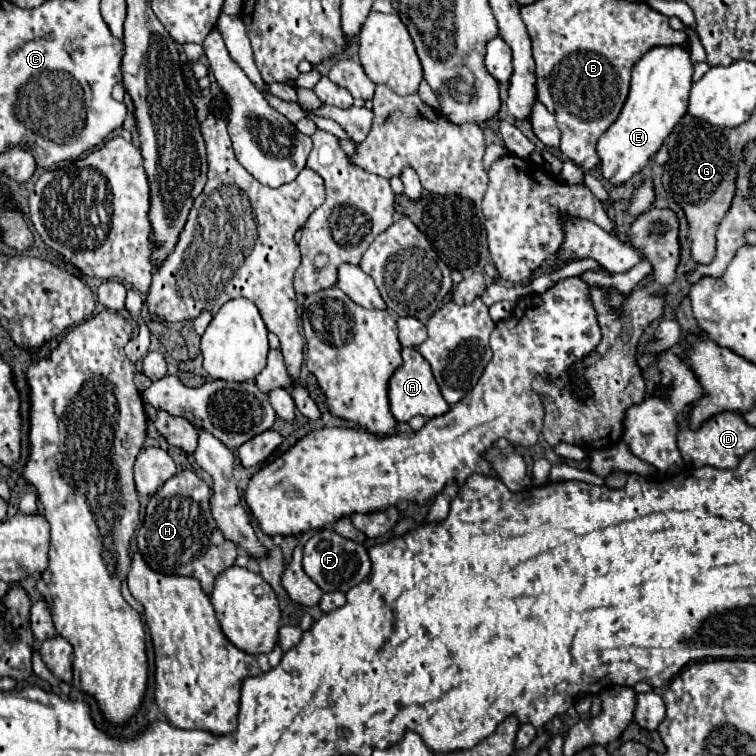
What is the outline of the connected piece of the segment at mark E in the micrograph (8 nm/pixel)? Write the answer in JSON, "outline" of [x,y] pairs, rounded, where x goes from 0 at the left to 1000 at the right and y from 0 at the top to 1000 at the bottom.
{"outline":[[[907,58],[894,61],[865,61],[854,69],[836,90],[836,111],[828,138],[817,159],[791,185],[794,222],[804,241],[823,243],[847,228],[854,214],[870,201],[878,185],[886,180],[892,167],[910,146],[913,114],[915,114],[918,85]]]}

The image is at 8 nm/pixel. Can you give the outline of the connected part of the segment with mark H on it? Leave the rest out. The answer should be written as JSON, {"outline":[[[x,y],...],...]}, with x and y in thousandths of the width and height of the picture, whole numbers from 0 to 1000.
{"outline":[[[254,622],[228,630],[196,664],[193,685],[183,704],[183,730],[193,746],[214,759],[254,762],[278,788],[283,767],[312,741],[315,725],[299,714],[278,680],[278,646]]]}

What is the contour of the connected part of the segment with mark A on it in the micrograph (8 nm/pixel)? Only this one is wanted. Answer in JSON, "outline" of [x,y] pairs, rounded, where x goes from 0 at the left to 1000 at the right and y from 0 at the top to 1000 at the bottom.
{"outline":[[[532,460],[534,481],[521,492],[516,500],[516,542],[526,558],[540,558],[545,550],[556,548],[561,553],[574,553],[595,542],[590,534],[579,505],[571,497],[569,481],[561,476],[561,471],[550,460]]]}

